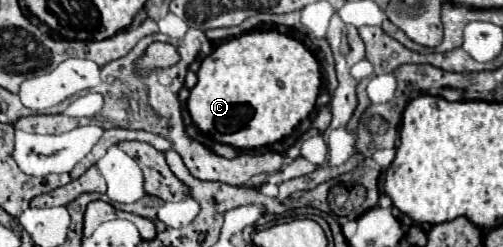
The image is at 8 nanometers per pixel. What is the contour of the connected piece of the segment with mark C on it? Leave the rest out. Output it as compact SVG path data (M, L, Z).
M277 30L247 32L225 40L201 62L197 78L199 82L187 100L187 110L193 122L215 142L229 144L237 150L259 150L291 136L297 124L313 110L321 86L321 70L315 56L301 42Z

